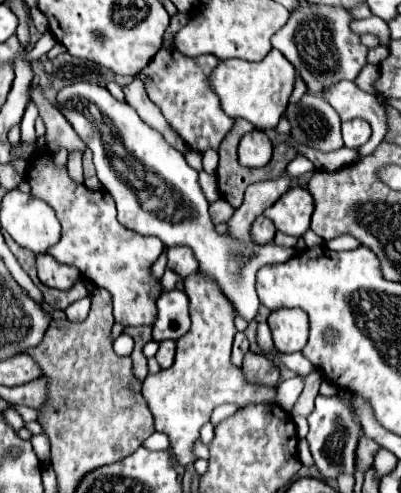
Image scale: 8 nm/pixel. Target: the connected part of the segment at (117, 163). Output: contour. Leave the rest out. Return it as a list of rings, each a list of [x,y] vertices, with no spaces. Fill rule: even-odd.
[[[89,82],[65,86],[57,92],[57,108],[91,148],[97,178],[115,198],[119,222],[139,234],[157,236],[165,246],[189,246],[199,260],[199,270],[213,278],[223,294],[233,302],[237,314],[251,322],[261,306],[259,298],[255,298],[255,272],[265,264],[287,262],[295,250],[277,244],[251,246],[241,244],[227,234],[219,236],[209,218],[209,204],[203,198],[197,172],[185,162],[185,156],[171,148],[157,130],[149,128],[129,104],[117,102],[105,88]],[[155,176],[161,184],[171,188],[171,200],[165,200],[161,208],[145,210],[137,192],[127,182],[153,184]]]

